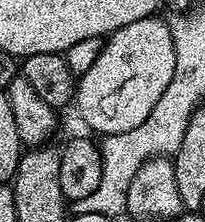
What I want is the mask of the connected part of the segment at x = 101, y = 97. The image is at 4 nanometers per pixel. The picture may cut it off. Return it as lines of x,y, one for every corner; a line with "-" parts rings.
156,16
144,17
135,23
127,23
127,27
115,30
102,44
99,59
91,63
91,71
80,74
75,109
81,112
82,119
94,129
94,134
122,133
139,127
139,123
143,123
143,119
151,115
151,107
159,103
159,95
167,91
167,83
171,83
171,75
175,75
175,47
168,24
164,20
157,20

